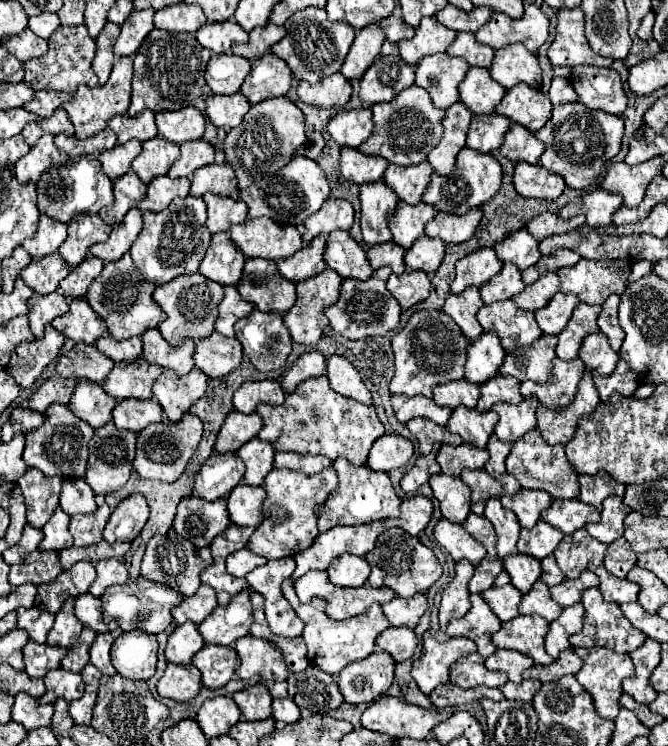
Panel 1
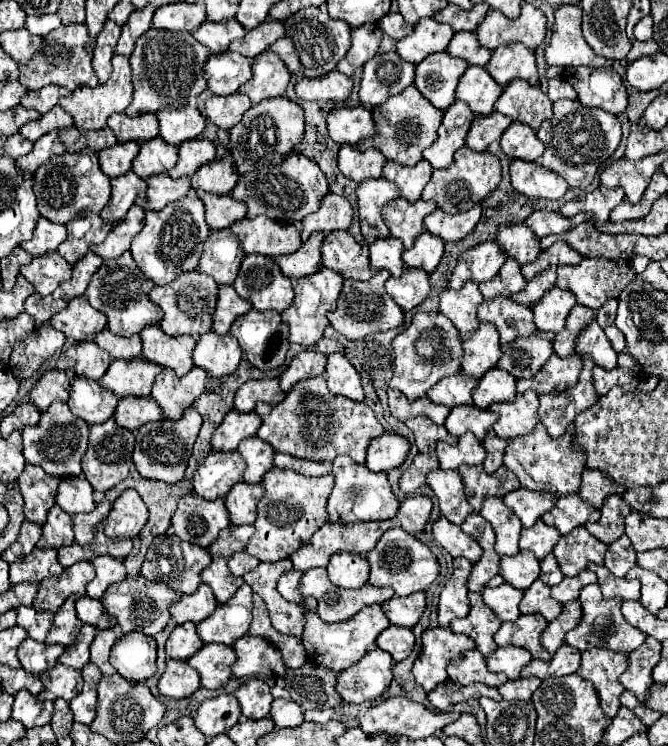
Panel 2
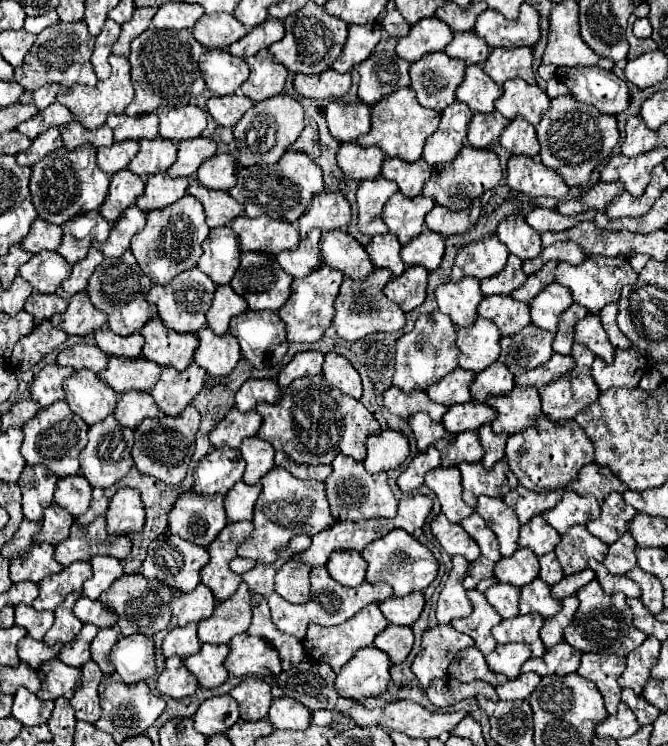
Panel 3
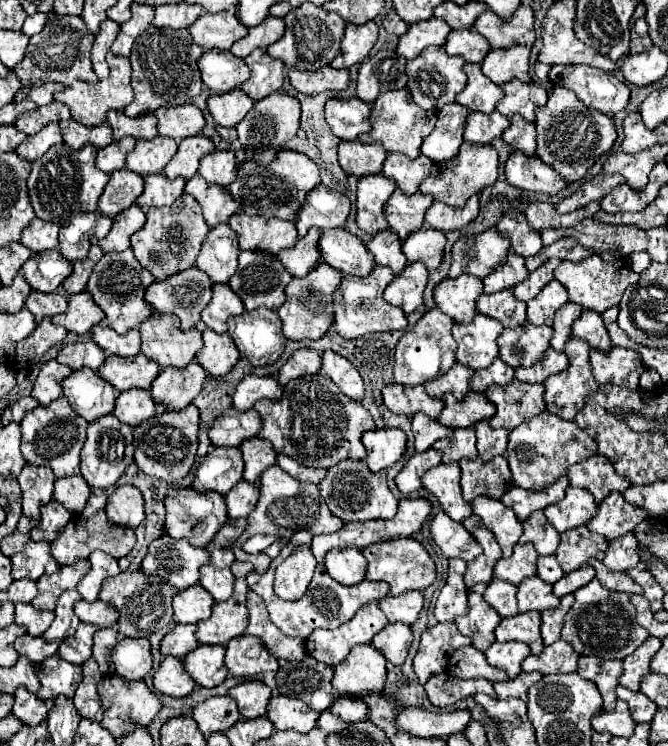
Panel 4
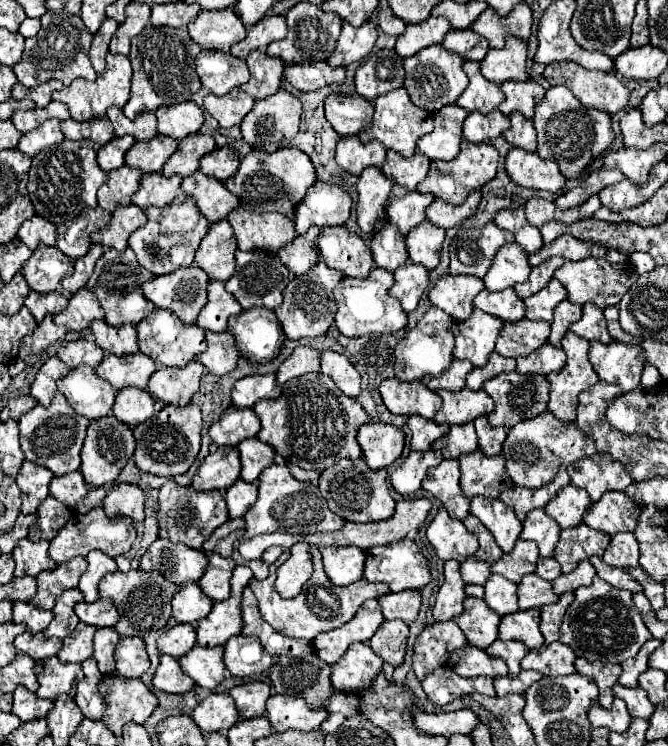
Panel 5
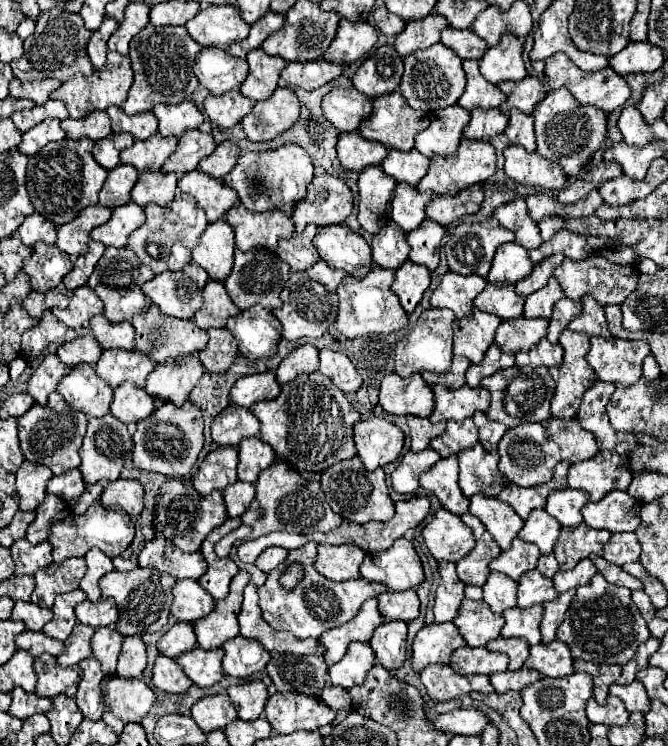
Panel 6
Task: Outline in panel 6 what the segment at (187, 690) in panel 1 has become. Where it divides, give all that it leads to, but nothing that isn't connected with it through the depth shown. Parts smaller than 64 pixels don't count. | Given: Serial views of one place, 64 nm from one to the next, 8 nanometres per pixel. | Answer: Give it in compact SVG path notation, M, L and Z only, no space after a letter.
M158 656L152 672L152 682L158 690L170 692L170 694L182 694L192 686L192 680L184 676L184 670L176 664L176 660L168 656Z

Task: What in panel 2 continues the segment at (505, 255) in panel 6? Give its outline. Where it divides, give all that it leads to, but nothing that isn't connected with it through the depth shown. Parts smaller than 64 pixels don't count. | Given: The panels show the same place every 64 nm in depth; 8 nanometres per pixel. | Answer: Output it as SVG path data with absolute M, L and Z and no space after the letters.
M506 260L500 272L492 280L480 284L480 292L484 300L496 300L496 298L510 298L524 286L526 280L520 274L520 264L516 264L516 260Z

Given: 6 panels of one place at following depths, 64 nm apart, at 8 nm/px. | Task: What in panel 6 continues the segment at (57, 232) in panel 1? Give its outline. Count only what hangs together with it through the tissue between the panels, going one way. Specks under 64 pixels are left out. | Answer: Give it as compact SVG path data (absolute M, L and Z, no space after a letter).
M32 214L28 216L20 228L18 228L18 238L22 240L22 244L26 246L34 246L36 242L46 242L46 244L56 244L56 226L46 220L40 214Z

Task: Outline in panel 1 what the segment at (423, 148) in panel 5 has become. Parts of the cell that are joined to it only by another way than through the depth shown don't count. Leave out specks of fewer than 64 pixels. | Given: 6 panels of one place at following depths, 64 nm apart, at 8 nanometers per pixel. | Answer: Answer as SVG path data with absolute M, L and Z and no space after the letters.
M456 102L446 110L442 140L428 154L428 162L438 174L450 176L456 170L456 156L466 146L470 120L472 120L472 112L462 102Z

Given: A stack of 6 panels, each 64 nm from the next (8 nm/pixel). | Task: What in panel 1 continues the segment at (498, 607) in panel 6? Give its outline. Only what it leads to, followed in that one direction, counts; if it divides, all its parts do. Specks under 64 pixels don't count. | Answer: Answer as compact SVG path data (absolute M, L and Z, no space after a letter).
M506 584L502 588L488 588L482 592L482 598L486 600L486 604L492 608L492 612L502 620L508 622L512 618L518 616L518 604L522 600L522 594L518 588L514 588L512 584Z

